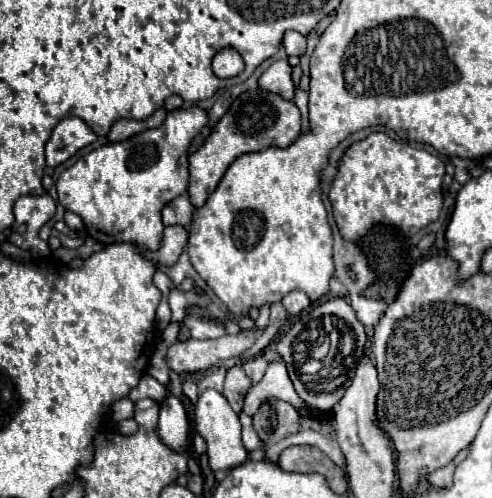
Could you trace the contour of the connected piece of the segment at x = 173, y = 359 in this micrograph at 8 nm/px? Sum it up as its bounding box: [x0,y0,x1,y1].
[166,330,260,374]

